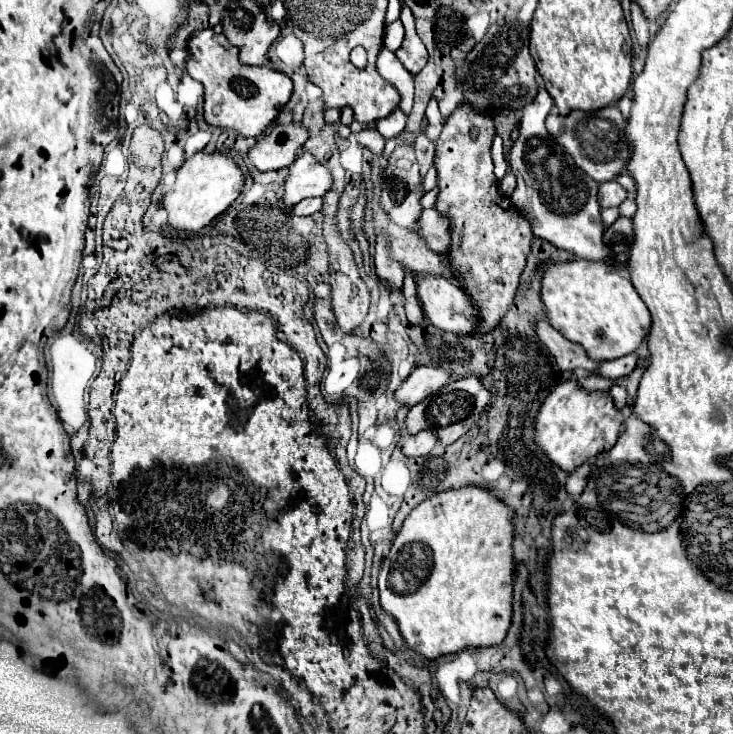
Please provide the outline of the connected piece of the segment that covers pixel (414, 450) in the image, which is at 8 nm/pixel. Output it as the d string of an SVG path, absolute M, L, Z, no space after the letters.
M424 430L424 432L412 434L402 444L402 454L404 456L414 456L414 458L426 456L434 448L436 442L438 442L438 438L434 438L434 432L432 430Z

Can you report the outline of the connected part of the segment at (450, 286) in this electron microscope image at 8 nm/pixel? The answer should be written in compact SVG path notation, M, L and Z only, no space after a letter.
M432 274L418 276L418 298L426 318L442 330L454 334L472 334L478 328L480 314L470 296L452 280Z

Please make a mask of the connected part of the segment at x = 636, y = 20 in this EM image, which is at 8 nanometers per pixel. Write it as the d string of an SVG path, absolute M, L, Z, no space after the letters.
M632 2L632 24L634 24L634 32L636 32L640 48L646 50L646 46L650 42L650 22L646 22L646 18L636 2Z

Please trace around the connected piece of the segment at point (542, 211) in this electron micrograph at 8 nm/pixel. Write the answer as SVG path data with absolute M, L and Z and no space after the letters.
M540 86L534 102L522 108L522 128L520 138L510 150L510 168L516 176L516 190L512 194L512 204L518 212L532 224L534 236L552 242L556 248L574 252L582 260L592 262L612 262L614 252L604 244L604 222L598 208L598 182L594 182L586 172L574 166L570 154L554 142L548 134L544 120L552 108L550 94Z

